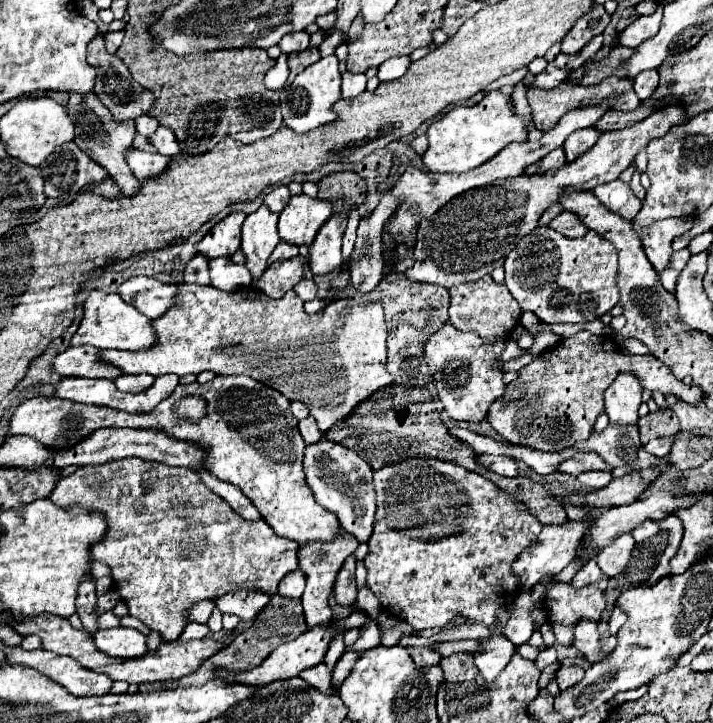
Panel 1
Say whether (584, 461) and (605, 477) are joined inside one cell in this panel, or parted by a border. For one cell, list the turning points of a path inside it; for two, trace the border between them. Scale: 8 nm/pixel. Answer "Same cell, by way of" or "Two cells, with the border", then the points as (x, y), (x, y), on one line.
Two cells, with the border (576, 476), (579, 476), (581, 473), (592, 470), (611, 472)

